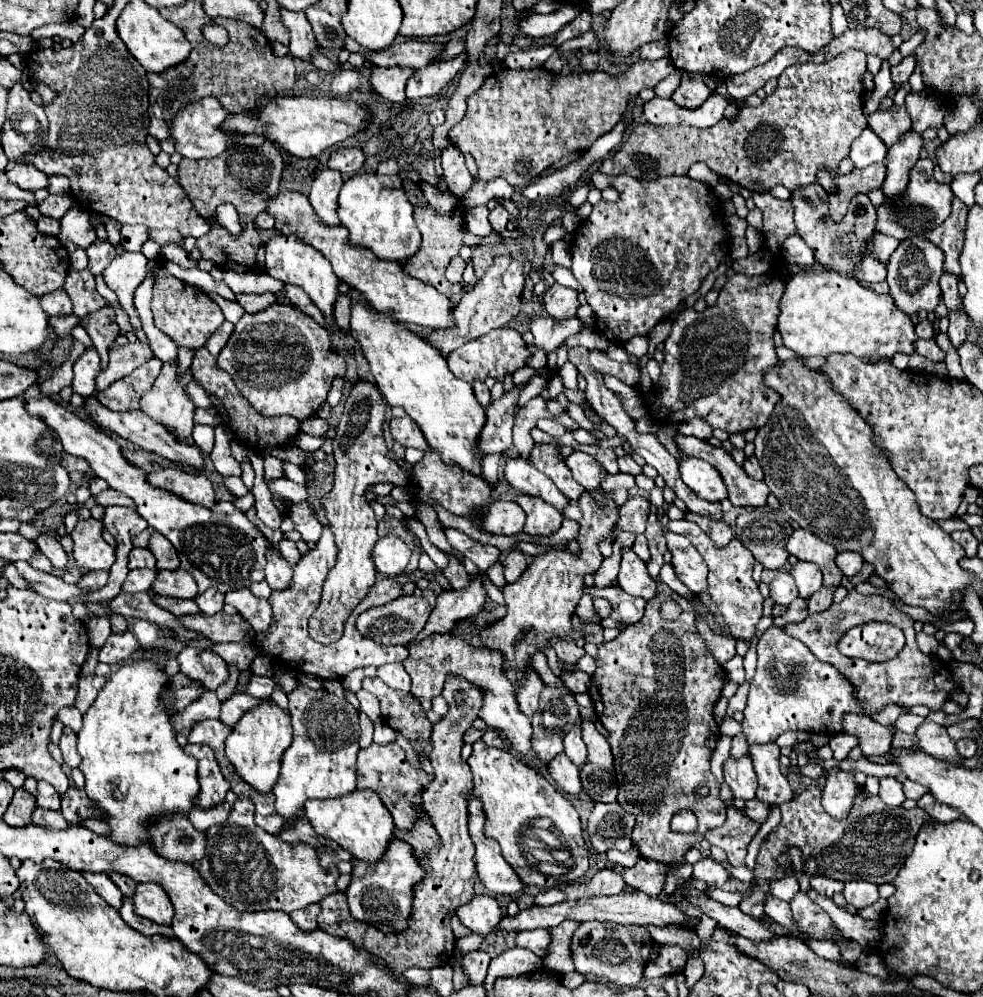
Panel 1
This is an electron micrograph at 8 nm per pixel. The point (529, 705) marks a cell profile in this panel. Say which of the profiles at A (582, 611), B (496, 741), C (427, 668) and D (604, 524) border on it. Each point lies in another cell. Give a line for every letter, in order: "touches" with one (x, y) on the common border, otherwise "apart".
A: apart
B: apart
C: touches (520, 708)
D: touches (527, 678)

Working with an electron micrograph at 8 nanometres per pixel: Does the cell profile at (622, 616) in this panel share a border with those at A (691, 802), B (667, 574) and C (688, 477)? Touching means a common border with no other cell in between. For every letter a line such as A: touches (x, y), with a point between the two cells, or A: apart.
A: touches (637, 621)
B: apart
C: apart

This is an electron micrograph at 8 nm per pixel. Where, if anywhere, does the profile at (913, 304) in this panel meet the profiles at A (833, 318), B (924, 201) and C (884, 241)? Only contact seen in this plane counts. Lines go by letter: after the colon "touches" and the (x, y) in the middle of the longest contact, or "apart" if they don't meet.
A: touches (897, 307)
B: touches (912, 235)
C: touches (892, 252)

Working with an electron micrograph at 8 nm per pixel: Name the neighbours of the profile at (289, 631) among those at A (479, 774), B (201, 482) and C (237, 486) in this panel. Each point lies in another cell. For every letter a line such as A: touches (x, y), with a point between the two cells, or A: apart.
A: apart
B: apart
C: apart

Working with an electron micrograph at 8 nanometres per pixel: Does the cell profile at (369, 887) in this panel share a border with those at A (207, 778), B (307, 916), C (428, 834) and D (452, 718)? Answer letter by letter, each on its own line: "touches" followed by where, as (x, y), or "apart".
A: apart
B: apart
C: touches (408, 843)
D: touches (408, 918)

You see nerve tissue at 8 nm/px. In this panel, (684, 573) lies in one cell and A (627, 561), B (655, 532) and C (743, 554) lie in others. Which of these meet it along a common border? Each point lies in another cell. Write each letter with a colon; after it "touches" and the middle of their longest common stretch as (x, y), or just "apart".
A: apart
B: touches (665, 539)
C: touches (696, 551)

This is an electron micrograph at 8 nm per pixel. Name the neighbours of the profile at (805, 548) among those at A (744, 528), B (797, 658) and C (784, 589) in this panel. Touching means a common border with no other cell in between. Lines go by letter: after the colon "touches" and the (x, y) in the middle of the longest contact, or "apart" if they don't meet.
A: touches (787, 541)
B: apart
C: apart

